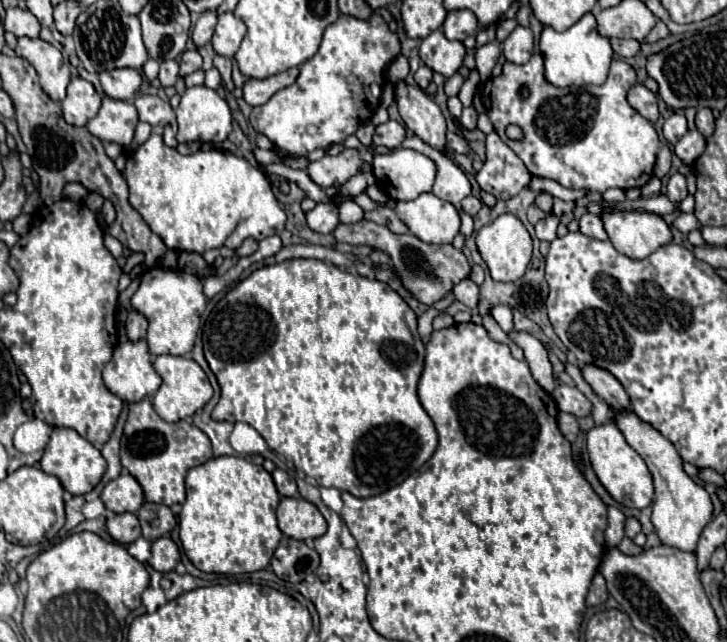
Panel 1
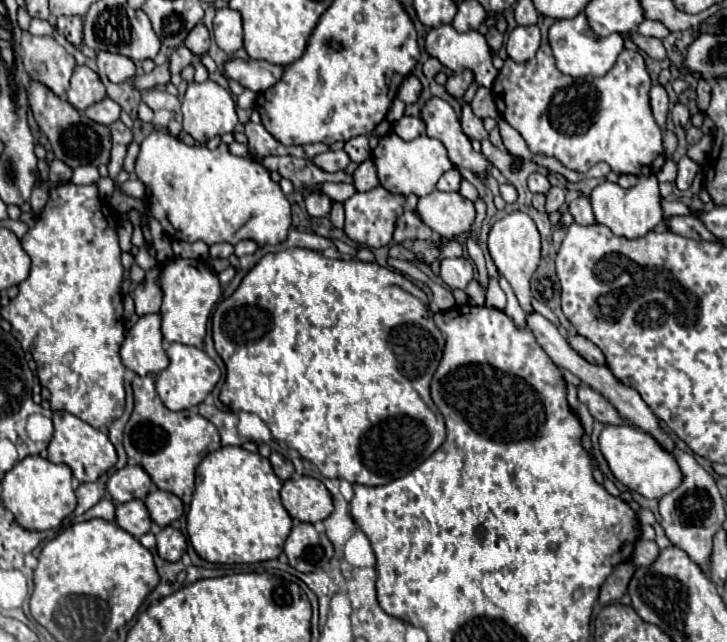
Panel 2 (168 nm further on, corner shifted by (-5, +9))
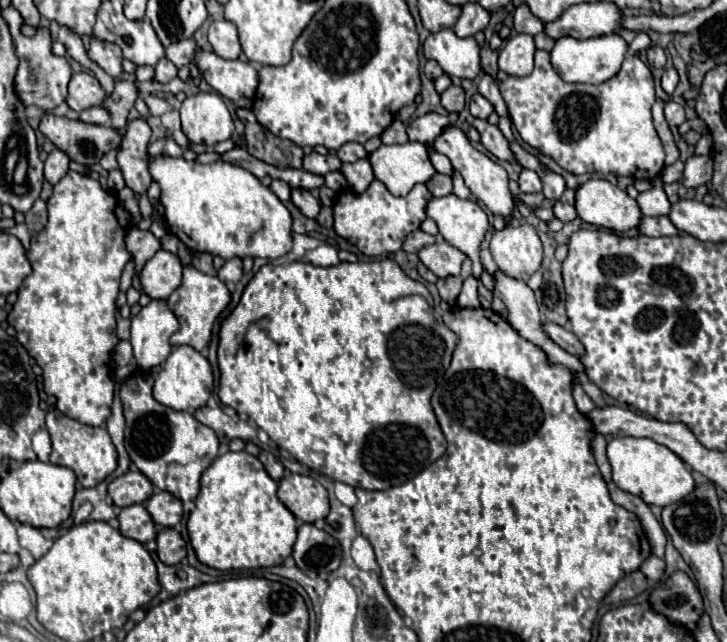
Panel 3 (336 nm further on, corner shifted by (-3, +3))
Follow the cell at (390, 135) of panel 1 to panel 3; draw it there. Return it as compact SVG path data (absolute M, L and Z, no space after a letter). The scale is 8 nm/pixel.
M428 112L424 116L418 116L414 122L408 124L408 136L416 142L434 142L444 128L452 126L459 114L436 114Z

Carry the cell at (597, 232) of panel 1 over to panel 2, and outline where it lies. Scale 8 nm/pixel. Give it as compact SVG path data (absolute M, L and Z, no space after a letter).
M580 196L576 198L572 204L570 204L570 212L574 216L574 220L582 226L590 226L590 224L596 224L596 218L594 218L594 212L592 212L592 206L590 206L590 200L586 196Z

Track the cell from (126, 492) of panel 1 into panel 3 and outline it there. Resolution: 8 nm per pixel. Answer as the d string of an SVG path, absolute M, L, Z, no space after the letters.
M130 470L108 484L108 494L116 506L124 508L130 504L146 502L154 494L154 486L140 470Z

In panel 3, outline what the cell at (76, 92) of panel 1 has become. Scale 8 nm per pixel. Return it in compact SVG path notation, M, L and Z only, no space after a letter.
M78 72L72 74L72 80L68 84L68 106L76 112L92 108L92 106L100 106L104 100L106 92L102 90L100 82L90 74L90 72Z

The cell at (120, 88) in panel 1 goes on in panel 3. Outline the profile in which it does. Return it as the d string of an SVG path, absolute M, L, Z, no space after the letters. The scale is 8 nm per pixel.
M92 36L88 56L112 78L122 74L122 50L116 44L104 42L104 40L98 40L96 36Z

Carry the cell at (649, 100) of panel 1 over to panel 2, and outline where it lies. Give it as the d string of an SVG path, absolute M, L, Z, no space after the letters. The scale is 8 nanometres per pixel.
M660 84L652 86L652 90L650 90L650 106L652 106L652 114L654 114L656 122L658 122L658 126L664 128L666 116L668 116L668 108L670 108L670 102L668 102L666 90L664 90Z

